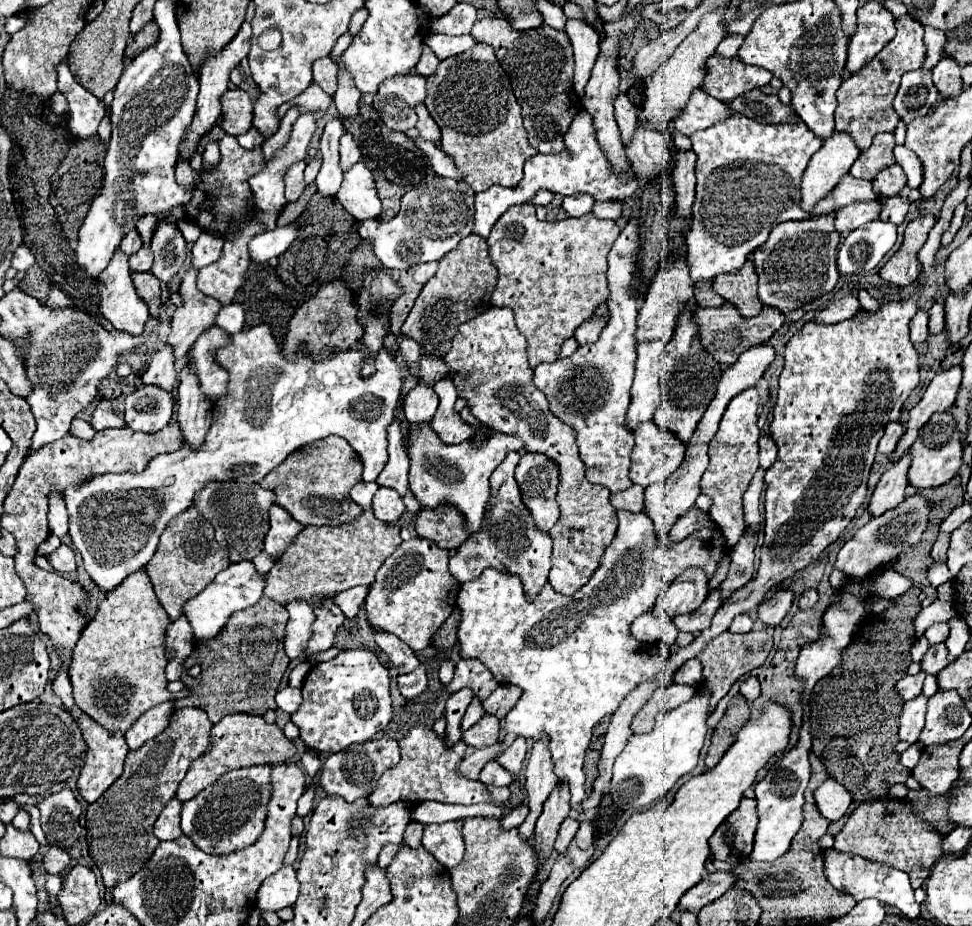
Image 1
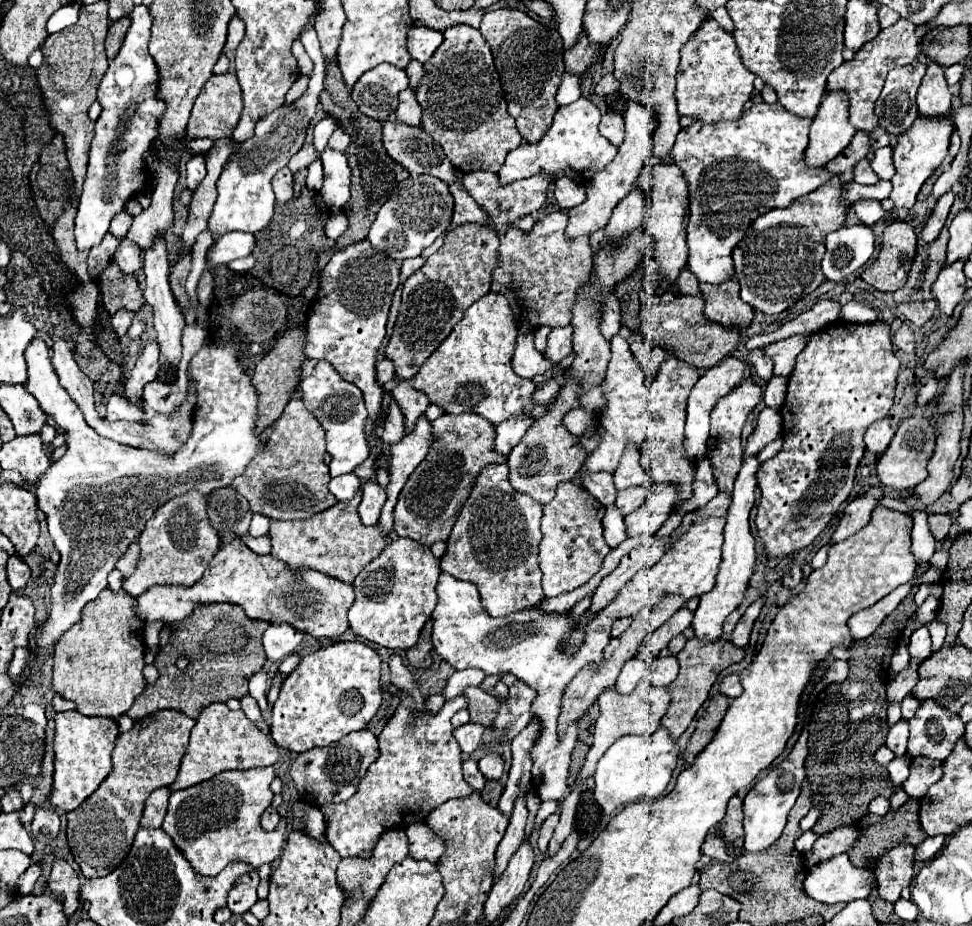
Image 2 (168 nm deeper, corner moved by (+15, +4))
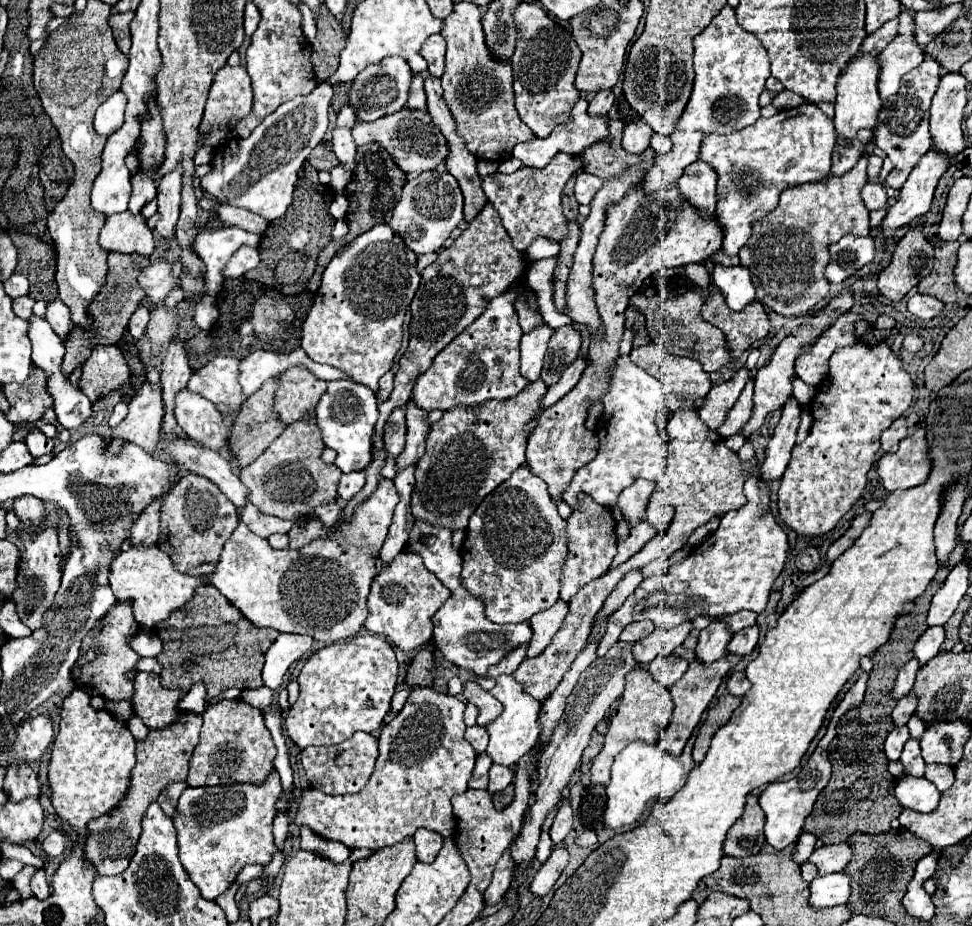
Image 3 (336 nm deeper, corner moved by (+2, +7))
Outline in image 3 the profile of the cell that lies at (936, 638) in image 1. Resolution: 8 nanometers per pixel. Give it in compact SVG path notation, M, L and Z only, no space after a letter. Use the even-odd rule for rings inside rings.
M930 626L914 644L914 656L920 664L926 664L928 660L932 660L938 652L940 646L944 642L944 628L942 626Z

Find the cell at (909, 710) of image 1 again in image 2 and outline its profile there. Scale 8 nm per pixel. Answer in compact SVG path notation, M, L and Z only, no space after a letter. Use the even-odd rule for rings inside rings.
M899 719L895 725L891 725L889 733L887 733L887 741L885 745L895 753L895 755L905 755L905 747L907 747L907 737L909 737L909 725L905 719Z

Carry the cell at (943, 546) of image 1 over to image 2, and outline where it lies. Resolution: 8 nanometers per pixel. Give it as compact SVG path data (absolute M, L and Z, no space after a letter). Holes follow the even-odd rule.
M929 515L929 529L937 541L943 541L949 533L951 519L947 515Z

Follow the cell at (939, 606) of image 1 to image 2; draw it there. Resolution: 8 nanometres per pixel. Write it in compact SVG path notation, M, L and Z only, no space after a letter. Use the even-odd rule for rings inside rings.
M936 616L932 621L927 623L926 627L928 628L932 641L932 652L935 653L942 648L945 637L946 637L946 624L941 622Z

